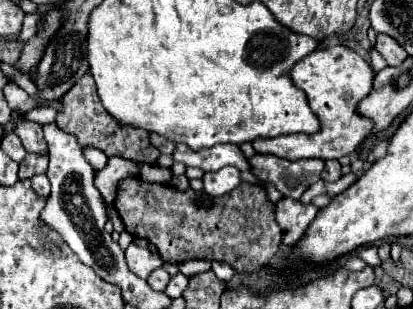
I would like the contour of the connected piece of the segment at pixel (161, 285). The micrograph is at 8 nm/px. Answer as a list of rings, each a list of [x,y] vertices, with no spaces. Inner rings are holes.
[[[156,268],[150,276],[148,276],[148,280],[146,280],[154,290],[160,290],[160,292],[164,292],[166,290],[166,286],[168,286],[168,282],[170,282],[170,274],[164,270],[164,268]]]

